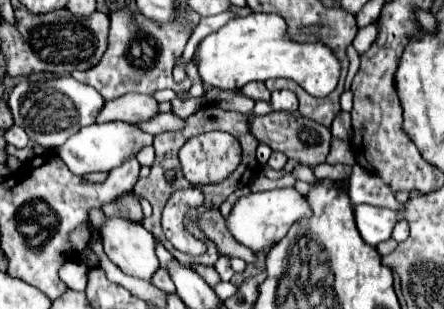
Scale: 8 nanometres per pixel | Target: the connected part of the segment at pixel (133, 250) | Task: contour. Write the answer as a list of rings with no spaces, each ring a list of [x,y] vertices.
[[[109,218],[101,228],[105,254],[125,274],[151,282],[153,272],[159,270],[155,254],[155,238],[141,224]]]

